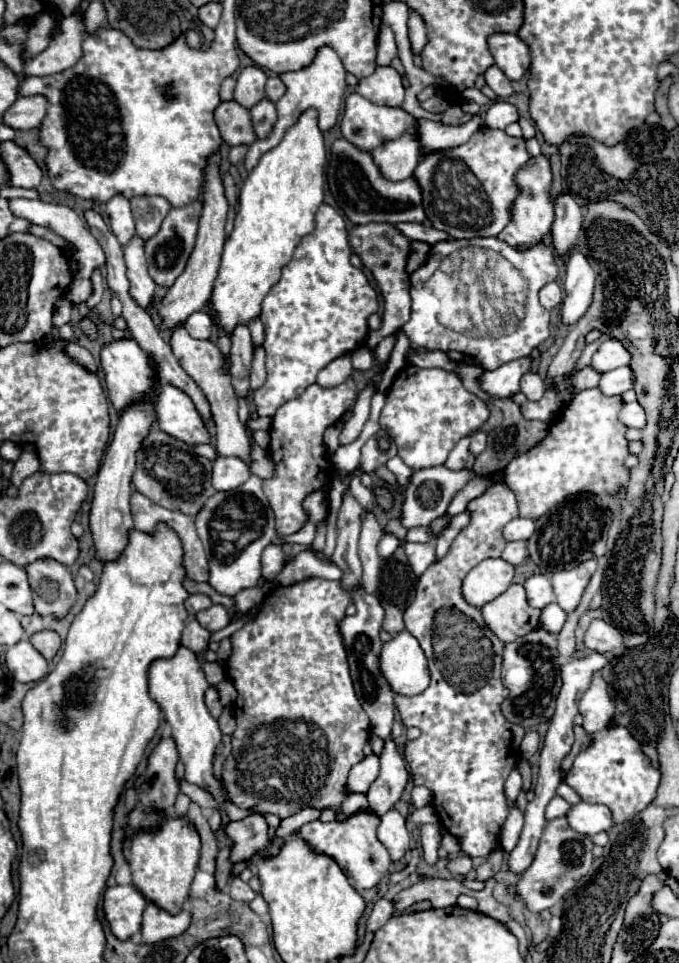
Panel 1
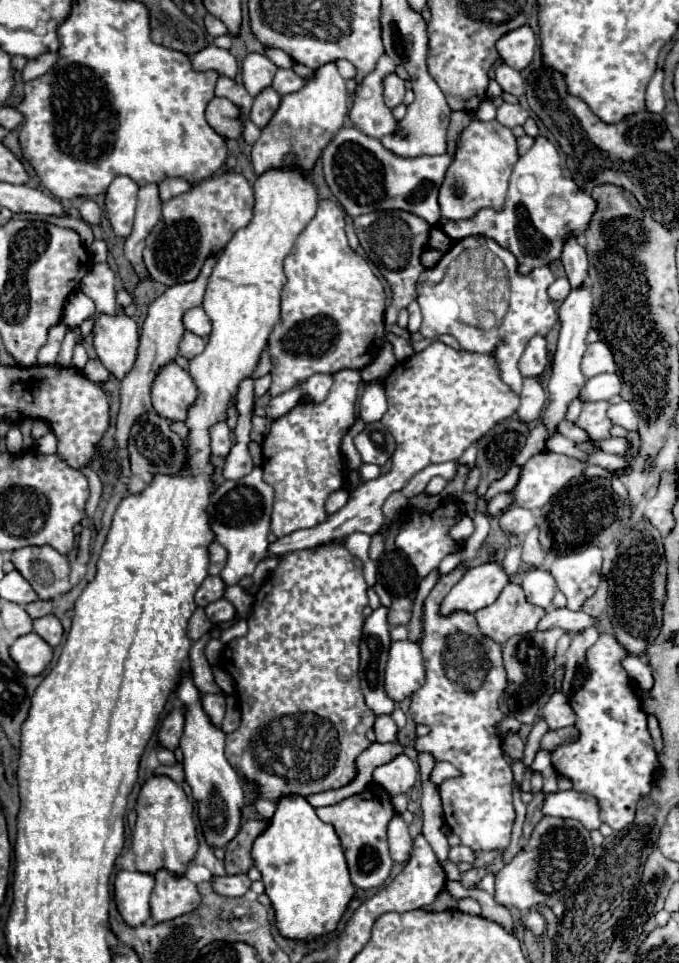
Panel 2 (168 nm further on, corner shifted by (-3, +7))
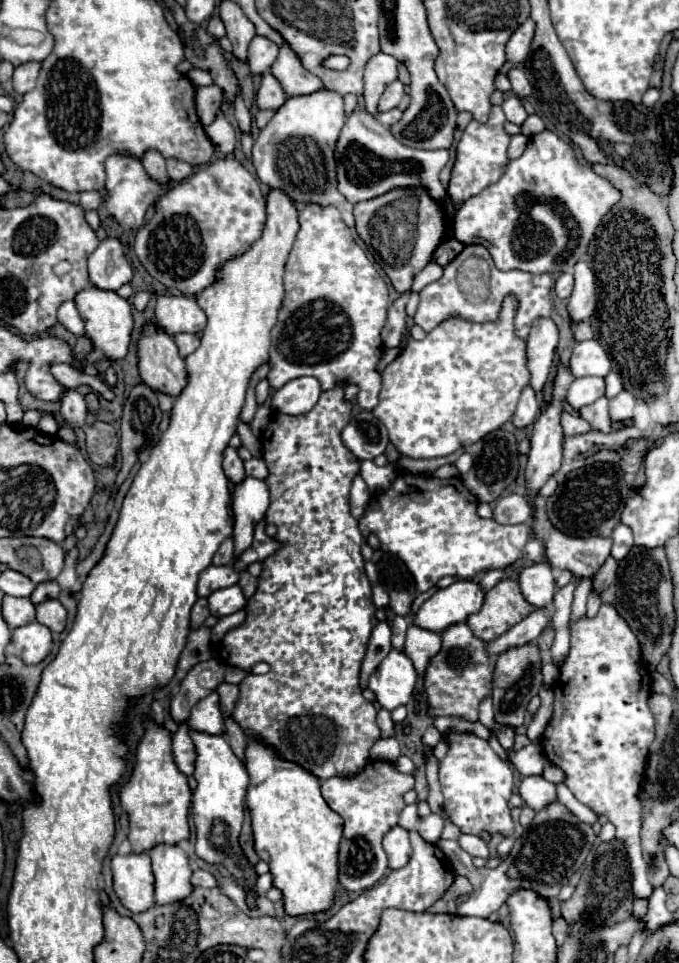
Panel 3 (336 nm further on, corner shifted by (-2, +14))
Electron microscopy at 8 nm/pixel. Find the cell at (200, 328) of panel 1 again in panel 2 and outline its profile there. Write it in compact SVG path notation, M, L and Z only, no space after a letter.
M201 306L191 308L183 314L183 326L187 332L193 332L197 336L207 336L211 332L211 320Z

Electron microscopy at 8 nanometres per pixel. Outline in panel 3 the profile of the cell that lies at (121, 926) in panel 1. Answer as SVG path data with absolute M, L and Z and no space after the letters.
M130 853L126 857L114 855L112 873L114 891L128 911L142 913L154 905L154 875L146 853Z

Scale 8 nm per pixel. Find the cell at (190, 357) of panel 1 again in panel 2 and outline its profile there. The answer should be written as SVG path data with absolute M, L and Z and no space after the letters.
M185 332L183 340L181 340L181 344L179 344L179 354L181 354L183 358L191 360L191 358L195 358L197 354L201 354L203 348L205 348L205 340L203 340L203 338L199 338L199 336L191 334L191 332Z

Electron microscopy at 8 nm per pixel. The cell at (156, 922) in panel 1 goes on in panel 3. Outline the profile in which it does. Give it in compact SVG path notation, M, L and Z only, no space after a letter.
M156 845L148 851L154 871L154 897L158 905L176 903L192 895L192 871L180 845Z

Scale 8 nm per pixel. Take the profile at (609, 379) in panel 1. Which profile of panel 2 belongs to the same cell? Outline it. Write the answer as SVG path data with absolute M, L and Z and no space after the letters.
M601 374L587 380L587 384L579 392L579 400L599 402L599 400L609 400L619 392L621 392L621 378L617 374Z

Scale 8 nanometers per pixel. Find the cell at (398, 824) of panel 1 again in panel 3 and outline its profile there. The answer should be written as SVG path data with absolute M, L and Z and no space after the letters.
M400 825L392 827L386 835L384 835L384 851L388 855L388 865L390 869L400 869L408 863L412 847L410 847L410 837L408 831Z

